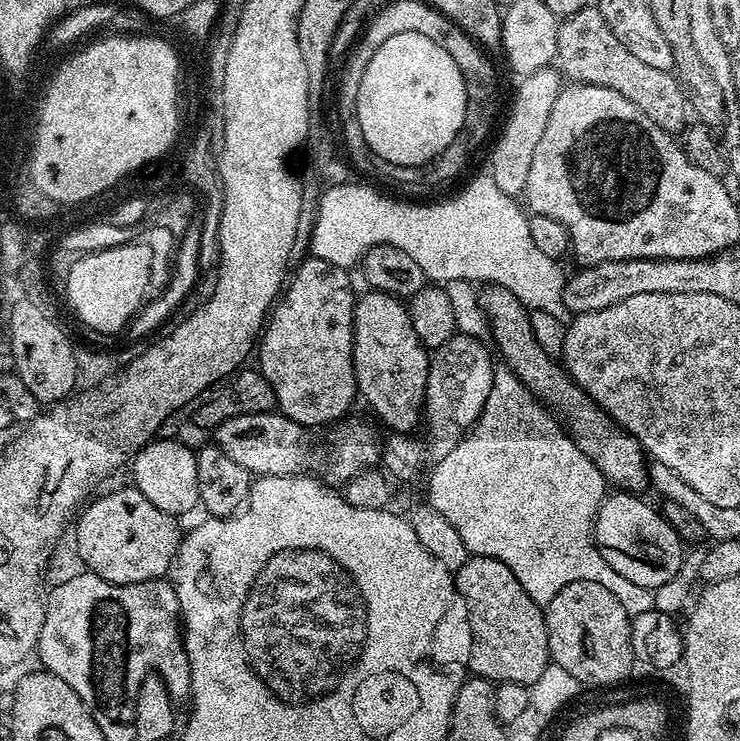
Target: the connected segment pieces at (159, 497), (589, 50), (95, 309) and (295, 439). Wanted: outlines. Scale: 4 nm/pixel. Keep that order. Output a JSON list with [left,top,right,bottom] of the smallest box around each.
[[131,439,200,518],[556,4,690,134],[66,244,148,332],[214,410,322,478]]

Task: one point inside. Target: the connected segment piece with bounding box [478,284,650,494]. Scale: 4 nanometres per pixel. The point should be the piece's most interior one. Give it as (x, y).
(620, 458)

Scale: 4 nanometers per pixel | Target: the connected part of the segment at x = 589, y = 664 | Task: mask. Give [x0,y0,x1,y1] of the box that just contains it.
[544,582,634,685]

